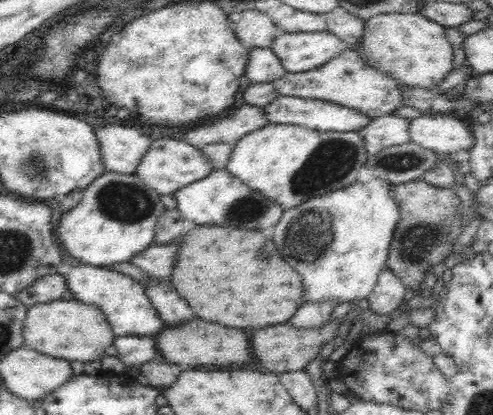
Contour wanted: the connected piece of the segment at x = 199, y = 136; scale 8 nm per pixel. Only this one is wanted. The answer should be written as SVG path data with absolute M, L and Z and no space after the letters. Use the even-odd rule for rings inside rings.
M245 104L236 106L229 115L220 116L215 122L203 126L172 129L172 134L195 148L202 149L206 144L225 143L234 146L248 132L268 124L263 107Z

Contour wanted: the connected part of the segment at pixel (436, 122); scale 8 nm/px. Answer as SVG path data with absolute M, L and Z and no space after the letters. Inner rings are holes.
M442 113L411 119L408 135L411 142L440 155L455 156L460 151L470 152L476 141L464 122Z

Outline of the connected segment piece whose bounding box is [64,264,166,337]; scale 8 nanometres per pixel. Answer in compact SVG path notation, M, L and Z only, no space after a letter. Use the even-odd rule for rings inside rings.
M78 265L64 276L66 287L74 294L74 298L84 304L93 304L101 309L115 336L156 336L164 327L165 322L158 311L152 306L145 295L145 289L140 282L118 271L107 267Z

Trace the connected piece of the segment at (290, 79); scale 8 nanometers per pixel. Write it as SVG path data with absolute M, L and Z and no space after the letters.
M354 48L346 49L318 68L297 73L285 72L284 76L271 83L279 95L326 100L346 108L353 108L370 118L386 116L403 105L403 96L396 80L372 68Z

